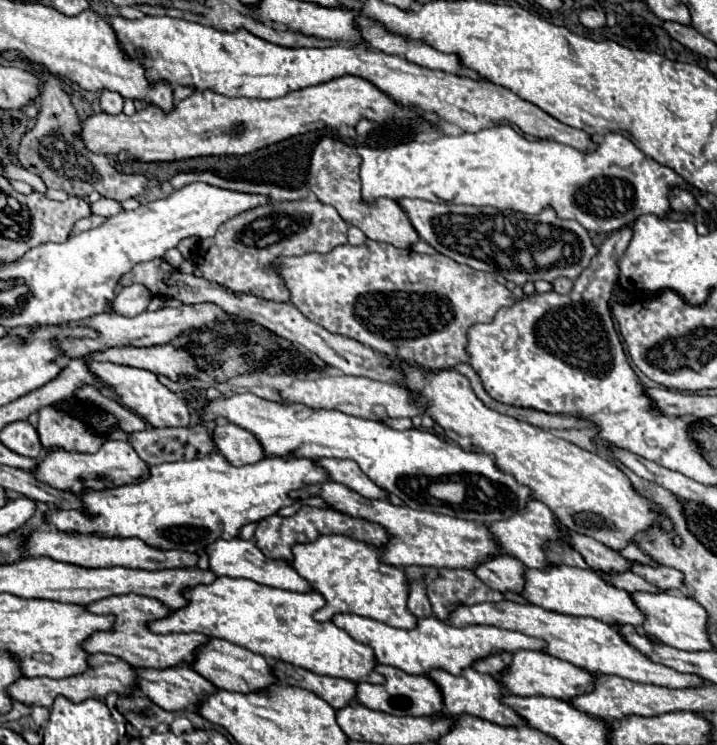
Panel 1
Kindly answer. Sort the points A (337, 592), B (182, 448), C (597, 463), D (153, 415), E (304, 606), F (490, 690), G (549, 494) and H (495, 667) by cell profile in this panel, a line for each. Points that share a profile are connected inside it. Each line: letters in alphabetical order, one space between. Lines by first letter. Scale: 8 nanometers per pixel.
A
B
C G
D
E
F
H

